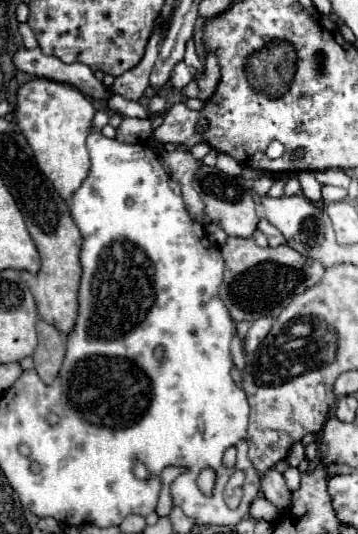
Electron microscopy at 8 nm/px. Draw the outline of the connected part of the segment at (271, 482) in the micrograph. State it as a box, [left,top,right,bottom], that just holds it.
[261,469,293,513]

